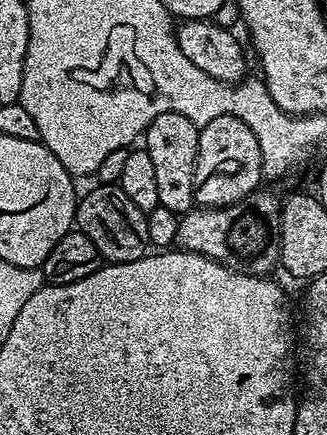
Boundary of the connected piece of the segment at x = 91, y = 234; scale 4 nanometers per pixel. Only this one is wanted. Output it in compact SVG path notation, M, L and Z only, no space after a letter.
M114 182L92 189L83 200L81 197L77 201L76 228L88 238L92 238L92 246L96 246L103 261L112 264L138 260L147 255L151 247L146 213L140 210L140 206L134 205L128 194L124 194L124 190Z

